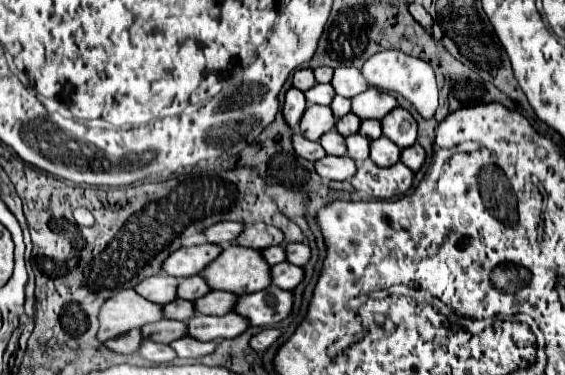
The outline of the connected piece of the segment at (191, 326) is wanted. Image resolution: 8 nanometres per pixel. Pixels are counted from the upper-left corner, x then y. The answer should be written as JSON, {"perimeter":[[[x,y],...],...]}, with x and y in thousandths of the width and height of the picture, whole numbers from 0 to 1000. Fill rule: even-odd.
{"perimeter":[[[400,835],[393,845],[386,840],[343,840],[329,856],[329,893],[343,899],[350,909],[389,909],[389,904],[411,904],[439,877],[435,851],[414,835]]]}

